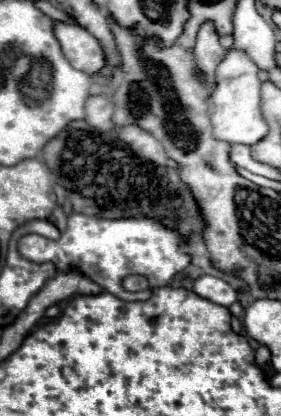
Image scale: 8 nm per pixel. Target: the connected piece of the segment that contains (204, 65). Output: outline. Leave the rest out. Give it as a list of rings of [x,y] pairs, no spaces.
[[[210,22],[202,24],[198,36],[196,36],[198,50],[194,50],[194,60],[198,66],[198,74],[202,74],[208,82],[214,80],[216,64],[226,56],[226,50],[218,42],[218,34]]]

